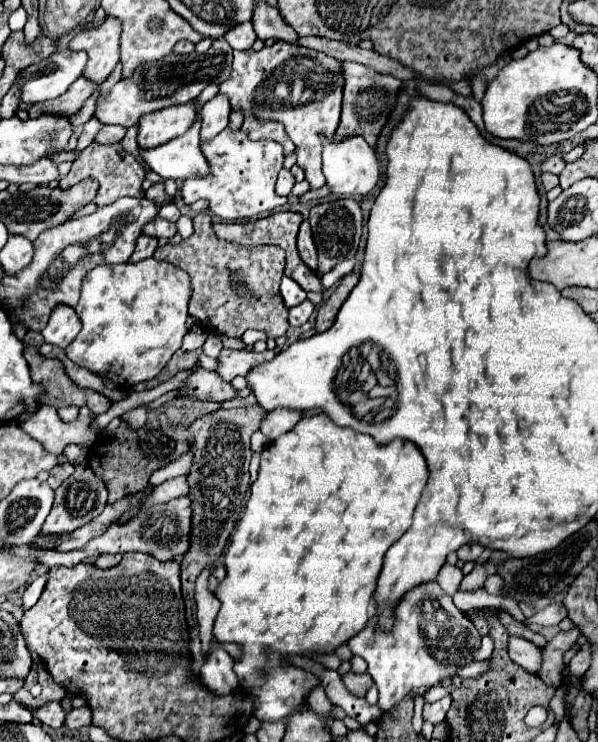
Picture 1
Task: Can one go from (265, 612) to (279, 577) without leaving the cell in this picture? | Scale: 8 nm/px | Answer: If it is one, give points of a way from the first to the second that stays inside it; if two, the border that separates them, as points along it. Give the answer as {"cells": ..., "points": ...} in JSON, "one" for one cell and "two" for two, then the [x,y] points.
{"cells":"one","points":[[272,595]]}

